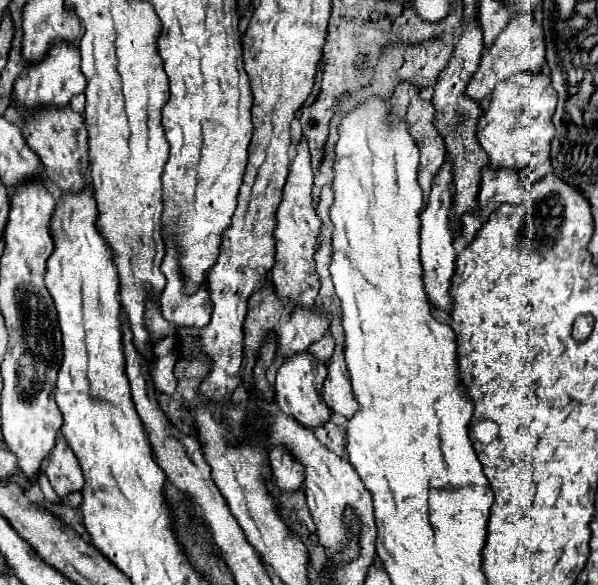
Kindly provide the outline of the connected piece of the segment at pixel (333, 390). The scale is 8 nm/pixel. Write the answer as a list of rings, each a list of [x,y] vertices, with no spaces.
[[[350,373],[346,375],[346,379],[336,379],[334,383],[330,383],[326,379],[324,389],[322,389],[322,397],[324,397],[326,405],[332,409],[332,413],[342,415],[344,419],[350,419],[358,411],[358,403],[352,397]]]

